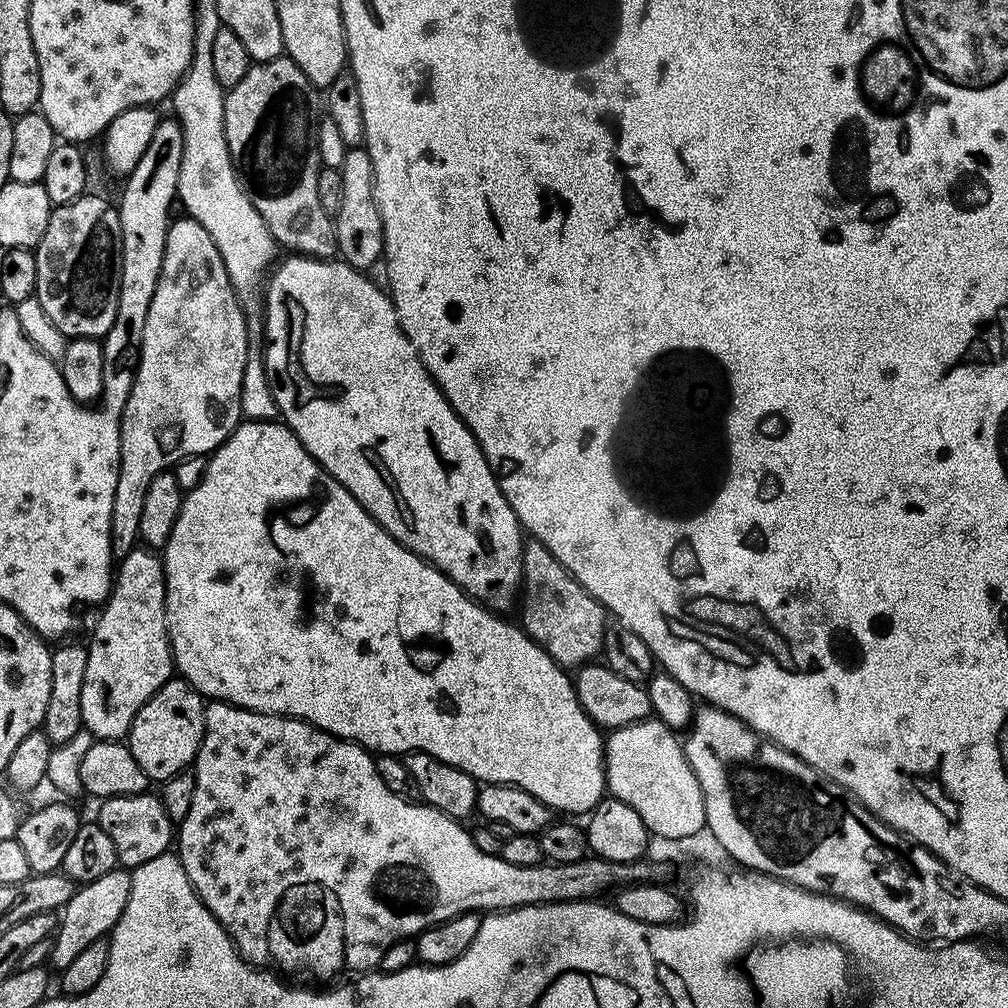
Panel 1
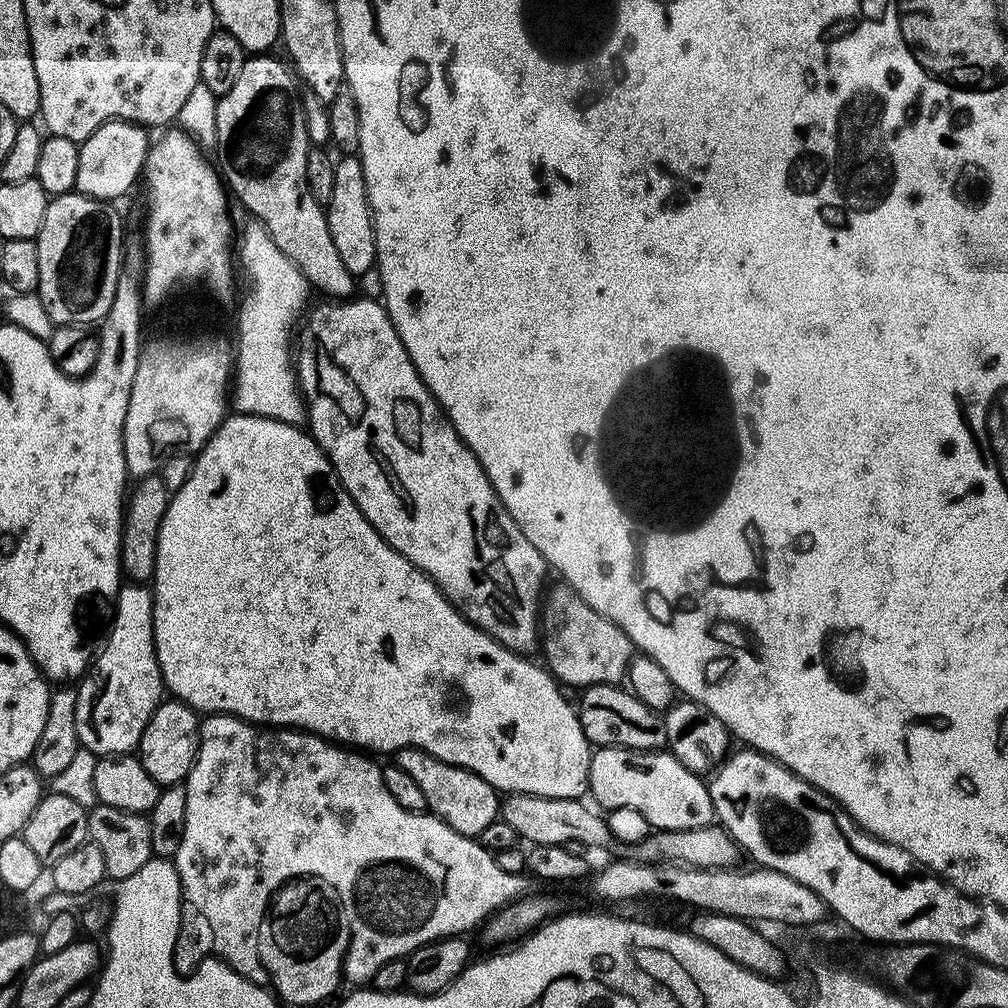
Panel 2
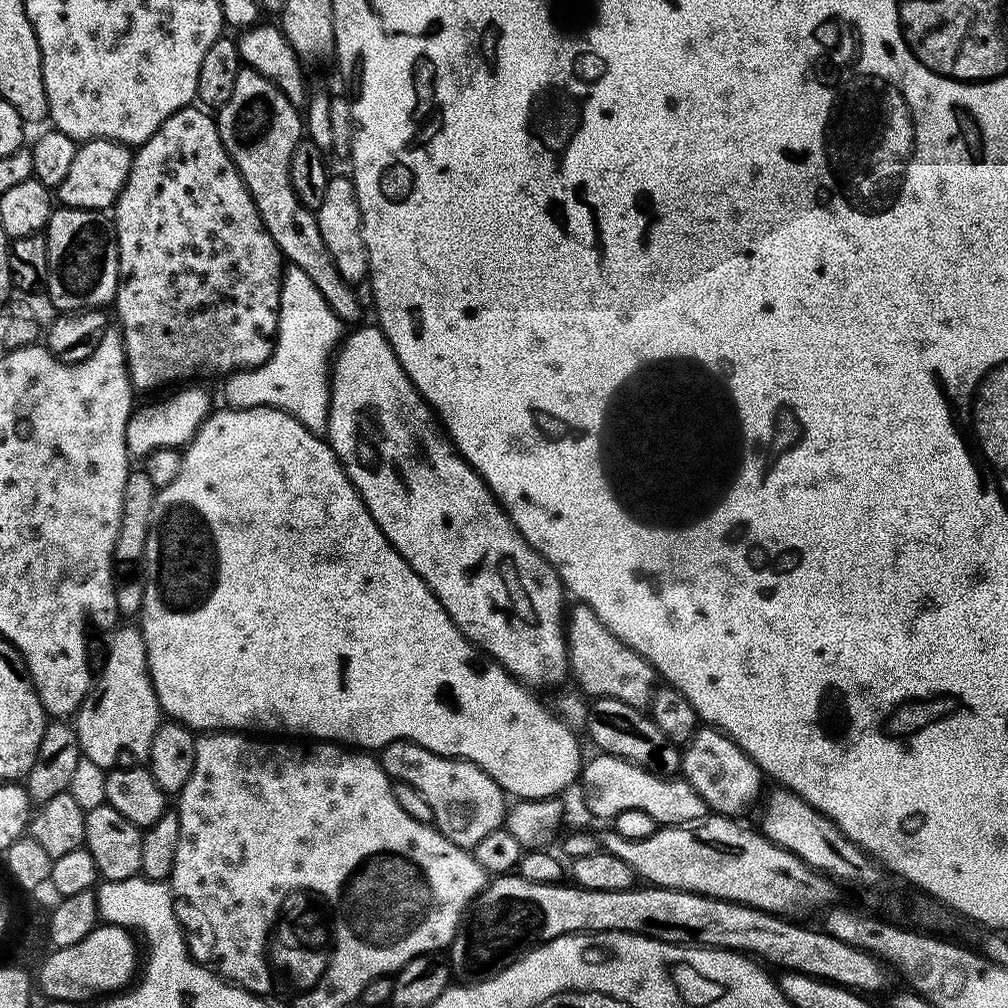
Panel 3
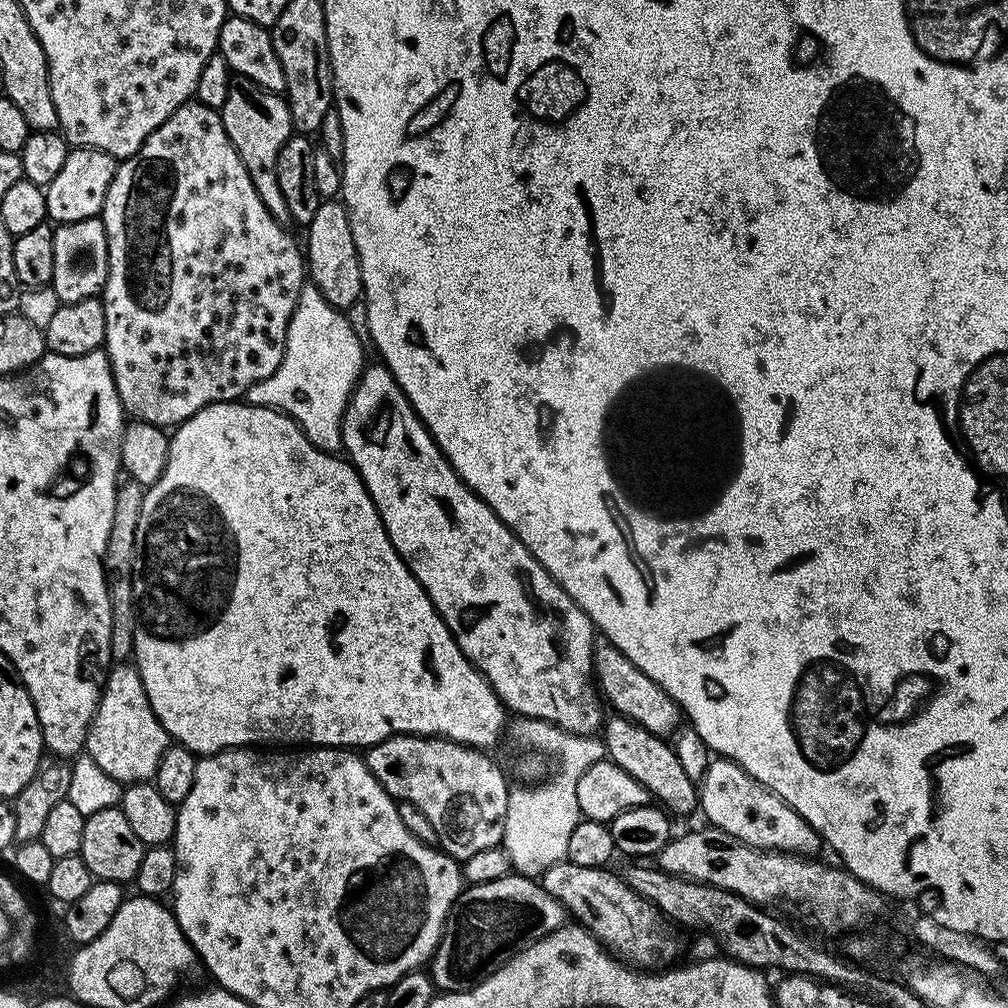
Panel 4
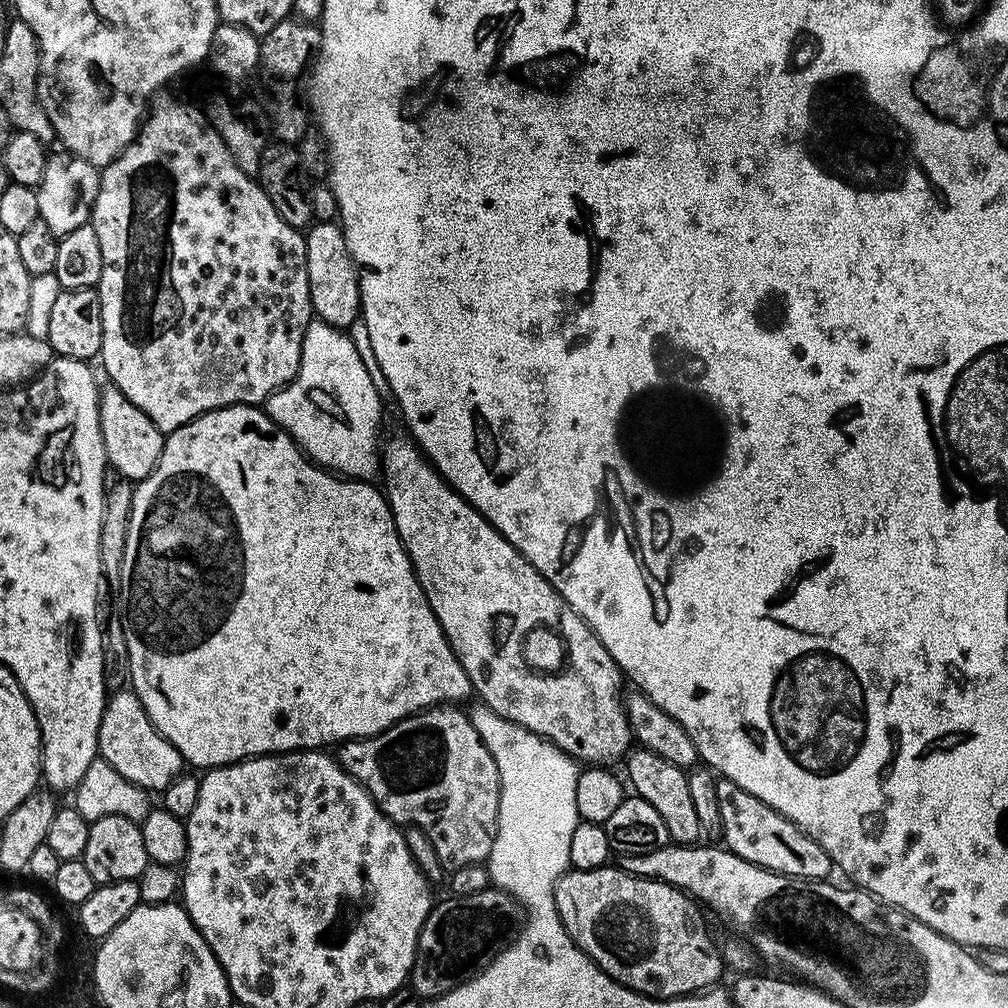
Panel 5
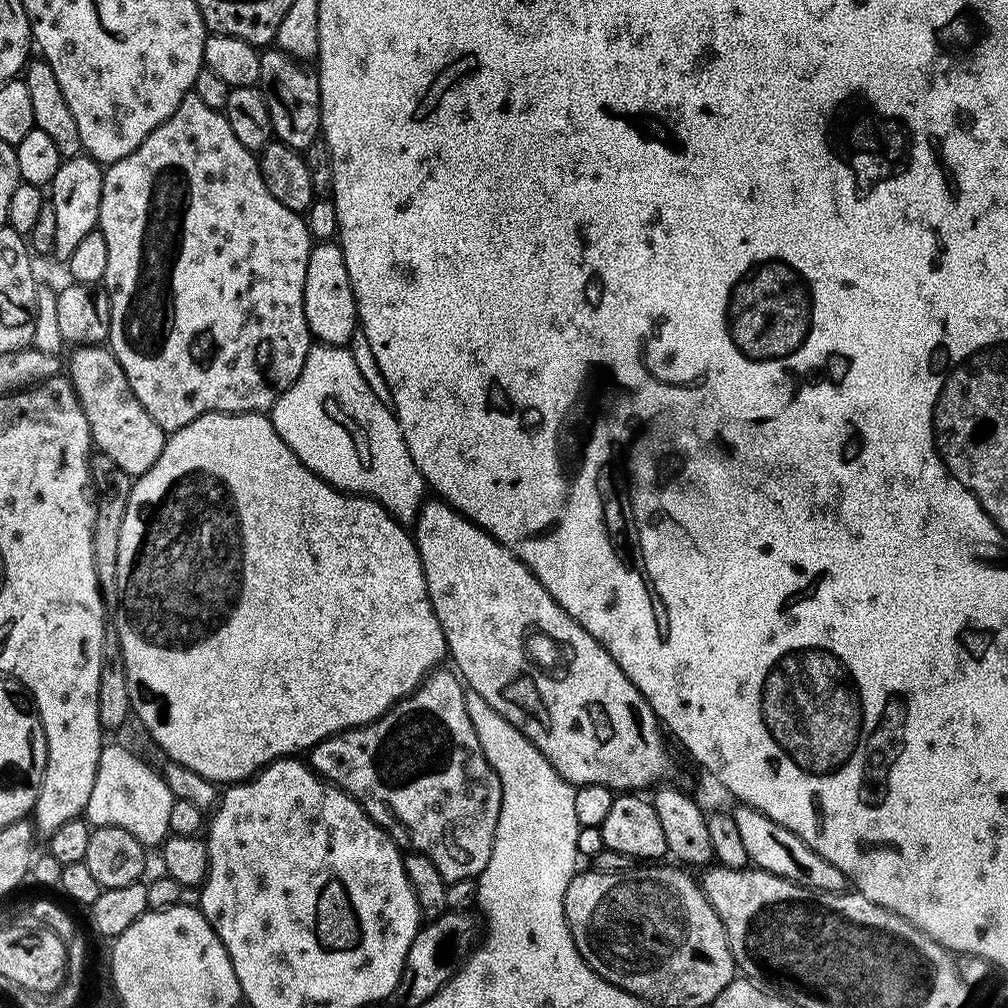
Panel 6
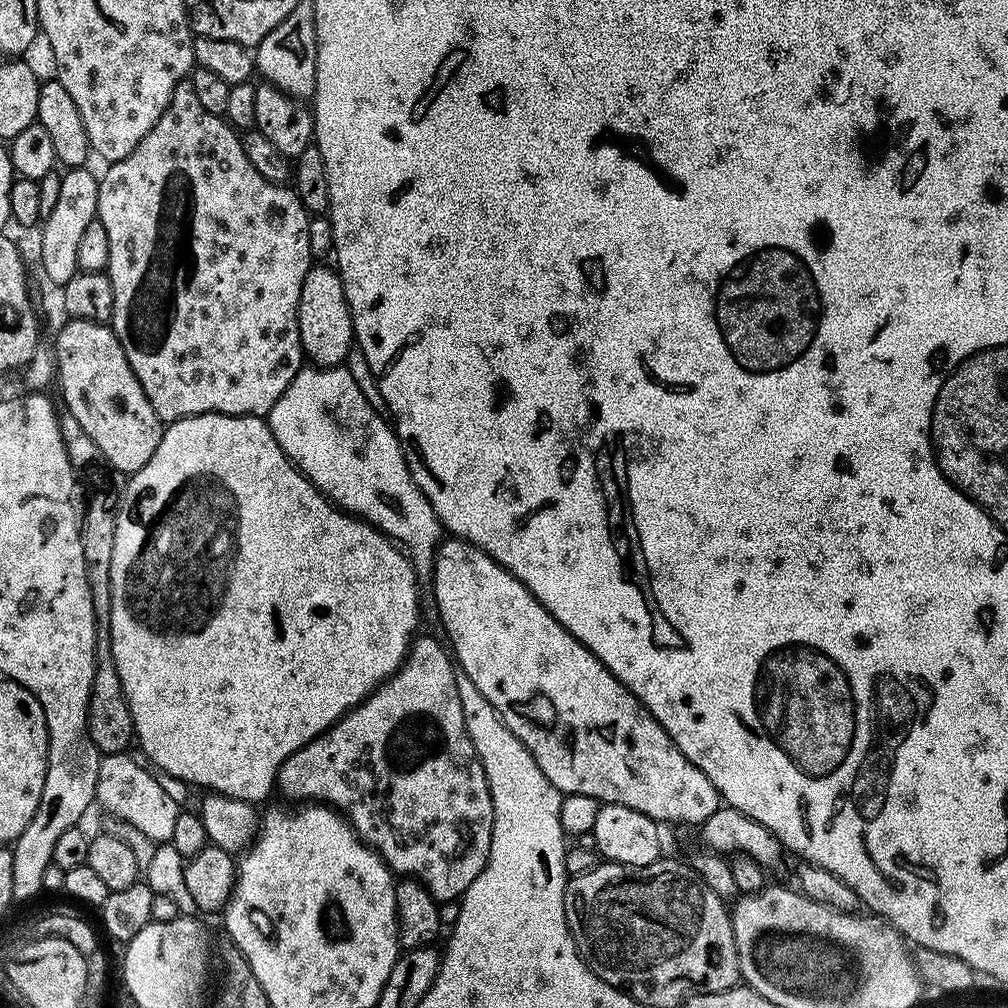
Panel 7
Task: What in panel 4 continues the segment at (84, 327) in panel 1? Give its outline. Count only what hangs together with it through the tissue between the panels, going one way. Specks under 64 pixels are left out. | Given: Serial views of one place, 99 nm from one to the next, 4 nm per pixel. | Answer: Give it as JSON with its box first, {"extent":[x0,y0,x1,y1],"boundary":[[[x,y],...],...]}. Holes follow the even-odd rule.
{"extent":[50,216,108,304],"boundary":[[[100,216],[82,218],[82,222],[61,224],[54,231],[54,274],[50,287],[61,304],[73,304],[104,291],[108,273],[106,226]]]}

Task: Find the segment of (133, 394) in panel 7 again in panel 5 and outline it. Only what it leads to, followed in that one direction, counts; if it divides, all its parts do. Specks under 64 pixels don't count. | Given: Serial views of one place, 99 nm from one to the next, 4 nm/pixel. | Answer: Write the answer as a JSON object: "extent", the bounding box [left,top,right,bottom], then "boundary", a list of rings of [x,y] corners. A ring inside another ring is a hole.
{"extent":[98,386,165,482],"boundary":[[[111,386],[101,387],[98,418],[111,471],[122,474],[133,482],[145,480],[160,462],[165,433],[160,432],[158,426],[154,426],[154,422],[150,422],[150,418],[146,418],[146,414],[142,414],[142,410],[138,410],[138,406],[134,406],[134,402],[122,394],[122,390]]]}

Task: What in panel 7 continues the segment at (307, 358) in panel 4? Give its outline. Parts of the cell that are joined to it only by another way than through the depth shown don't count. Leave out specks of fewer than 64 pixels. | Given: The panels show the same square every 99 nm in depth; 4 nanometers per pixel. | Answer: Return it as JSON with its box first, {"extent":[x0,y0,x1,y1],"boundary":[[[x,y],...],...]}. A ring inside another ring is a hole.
{"extent":[266,367,442,577],"boundary":[[[301,367],[294,382],[290,382],[278,402],[274,402],[266,423],[288,459],[321,494],[327,496],[336,507],[373,524],[379,532],[399,545],[412,561],[417,577],[431,577],[436,549],[442,543],[440,519],[434,514],[434,506],[430,506],[426,494],[422,494],[410,474],[395,427],[366,400],[348,367]]]}

